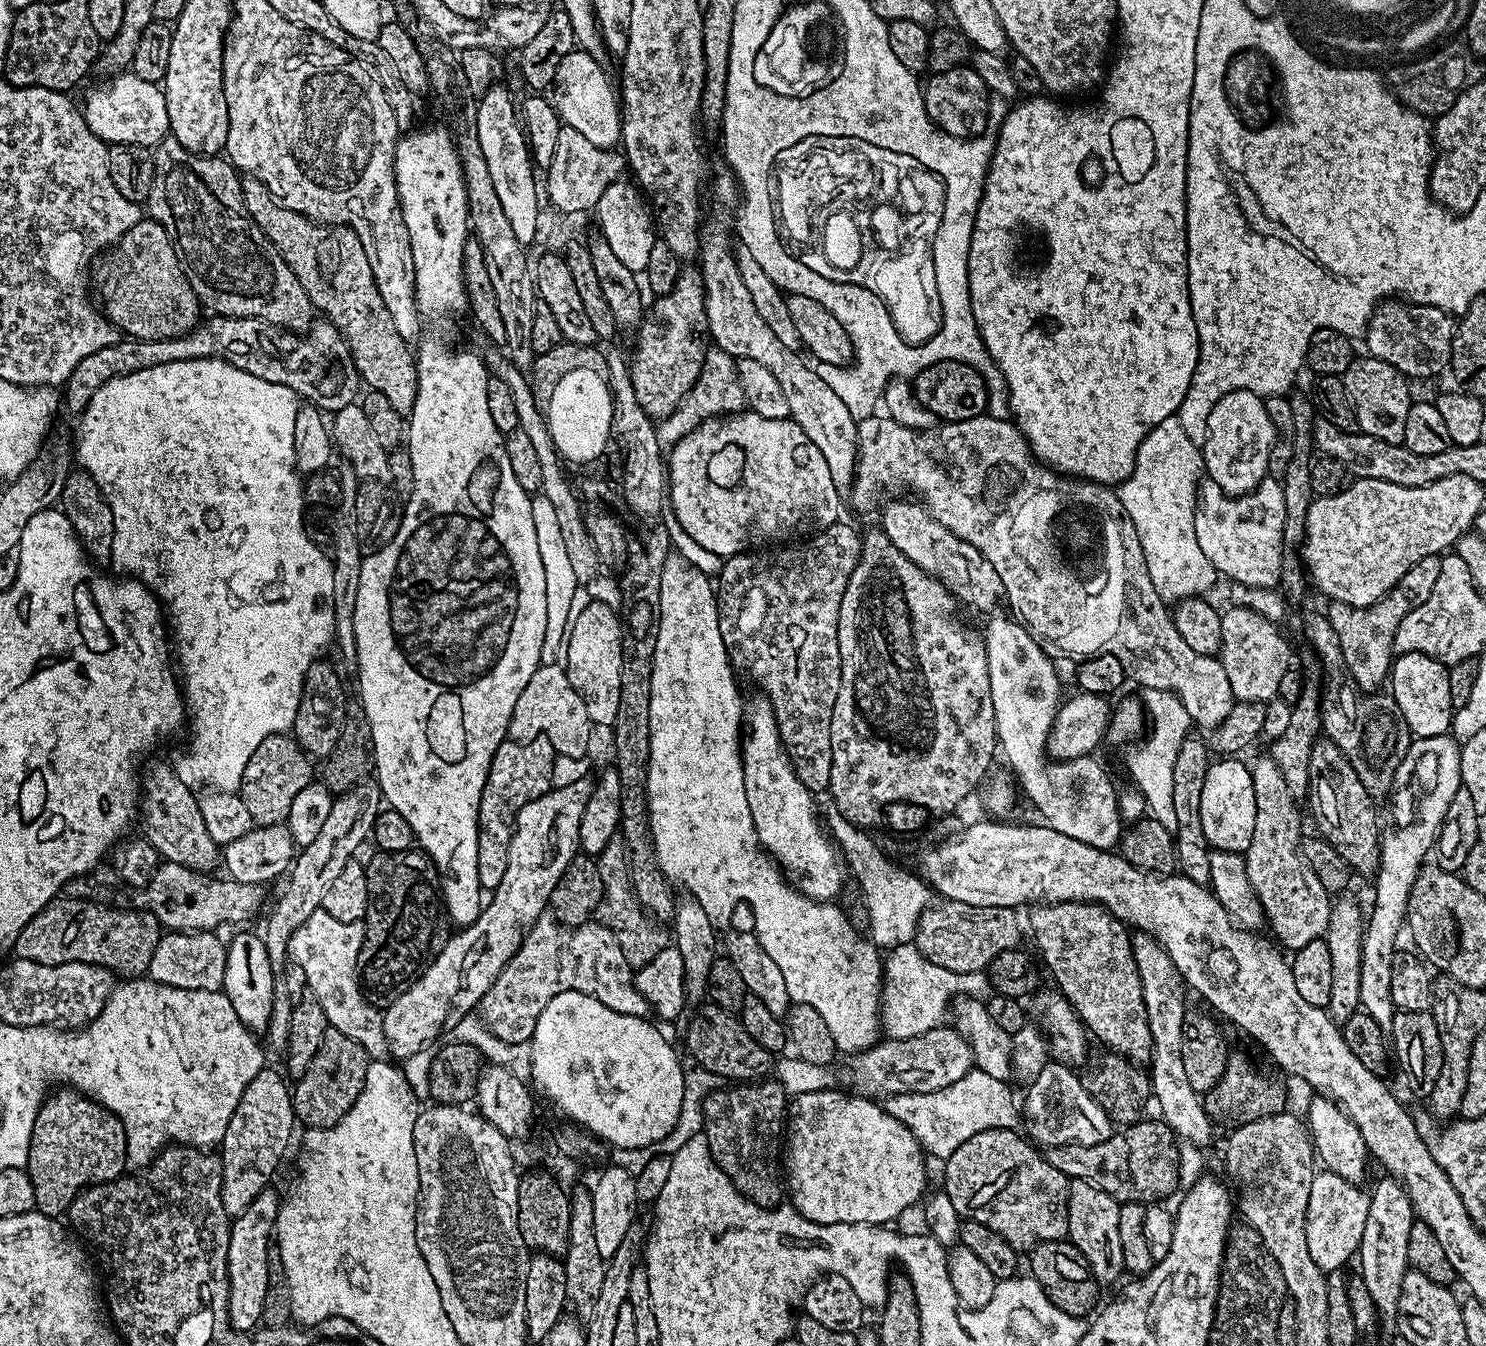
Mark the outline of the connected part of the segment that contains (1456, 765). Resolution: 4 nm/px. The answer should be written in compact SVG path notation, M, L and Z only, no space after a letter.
M1445 734L1443 736L1422 736L1413 739L1408 745L1408 752L1402 758L1402 762L1396 771L1396 777L1392 779L1392 786L1390 789L1390 797L1392 796L1392 832L1385 831L1380 838L1380 869L1376 871L1374 883L1376 883L1376 901L1372 904L1372 912L1370 908L1370 915L1366 920L1366 927L1364 930L1364 945L1362 946L1362 994L1360 995L1360 1006L1363 1011L1367 1012L1370 1018L1374 1018L1374 1022L1378 1022L1378 1026L1382 1030L1391 1029L1393 1006L1390 998L1390 978L1392 977L1392 966L1394 957L1392 955L1396 952L1396 939L1399 938L1400 932L1402 936L1402 929L1406 924L1406 917L1408 914L1408 899L1410 898L1410 890L1414 884L1414 878L1420 873L1422 865L1425 863L1426 857L1424 855L1433 851L1436 843L1436 837L1440 834L1440 823L1444 820L1446 810L1450 806L1450 802L1454 798L1454 794L1458 794L1460 789L1460 750L1461 745L1457 743L1451 735Z

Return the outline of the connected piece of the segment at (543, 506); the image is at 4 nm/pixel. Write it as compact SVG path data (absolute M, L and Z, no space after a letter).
M543 494L537 495L532 501L532 513L534 514L534 534L538 537L538 554L542 558L542 570L546 570L546 638L544 649L540 651L540 658L545 664L555 664L559 657L556 655L559 652L561 655L565 647L566 633L570 627L574 609L577 607L578 585L574 578L574 569L571 568L566 554L566 545L563 542L550 498L546 498Z

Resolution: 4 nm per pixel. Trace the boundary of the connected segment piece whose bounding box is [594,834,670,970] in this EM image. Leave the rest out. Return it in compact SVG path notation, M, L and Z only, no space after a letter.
M617 834L610 838L605 848L595 857L595 862L598 874L602 874L604 887L602 902L594 913L595 919L613 932L632 969L642 969L646 966L646 962L654 962L654 958L658 958L658 954L662 954L662 950L669 947L669 929L667 932L664 929L667 927L661 926L653 917L644 913L636 897L628 869L628 848L624 844L623 836Z

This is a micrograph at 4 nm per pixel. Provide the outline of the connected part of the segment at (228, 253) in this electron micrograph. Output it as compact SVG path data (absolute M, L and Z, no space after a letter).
M169 134L154 148L154 182L146 201L147 215L159 222L166 230L166 234L171 238L174 250L178 254L180 264L184 268L186 278L190 282L190 286L194 286L194 294L209 313L217 316L249 316L250 318L265 320L271 324L277 324L280 328L307 330L314 323L314 309L310 298L306 294L306 290L302 290L302 282L298 282L298 278L294 278L294 270L290 270L290 266L286 266L279 250L269 242L264 231L248 217L248 211L242 198L240 181L241 177L238 175L237 169L227 159L221 158L219 155L201 156L199 152L188 152Z

